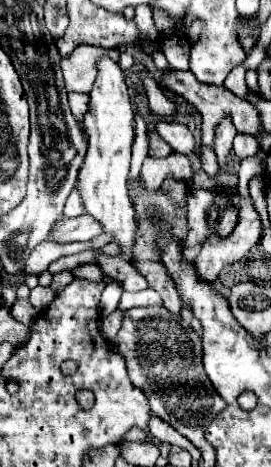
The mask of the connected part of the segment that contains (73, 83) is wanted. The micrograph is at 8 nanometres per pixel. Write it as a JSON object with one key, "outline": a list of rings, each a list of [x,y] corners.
{"outline":[[[77,46],[75,52],[69,58],[61,60],[61,70],[65,76],[65,88],[69,92],[89,92],[95,78],[97,78],[97,66],[95,60],[101,54],[109,54],[109,58],[119,60],[119,50],[105,50],[105,48],[93,48],[93,46]]]}

